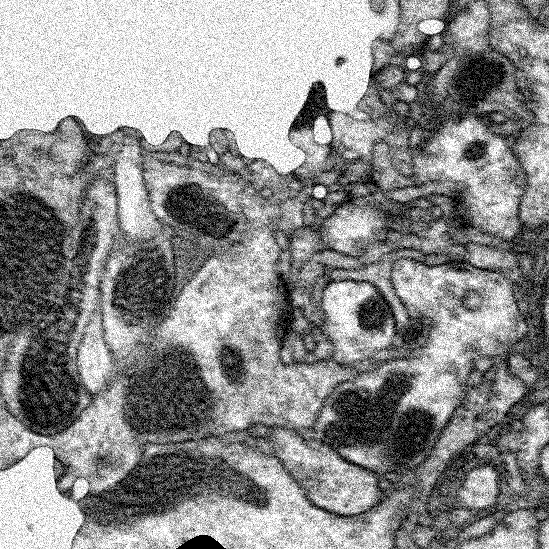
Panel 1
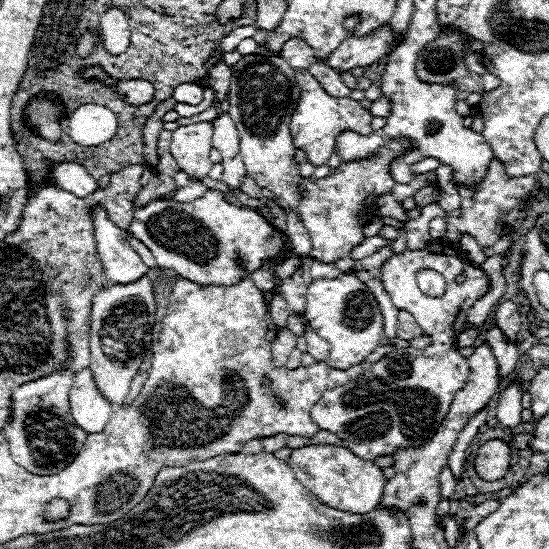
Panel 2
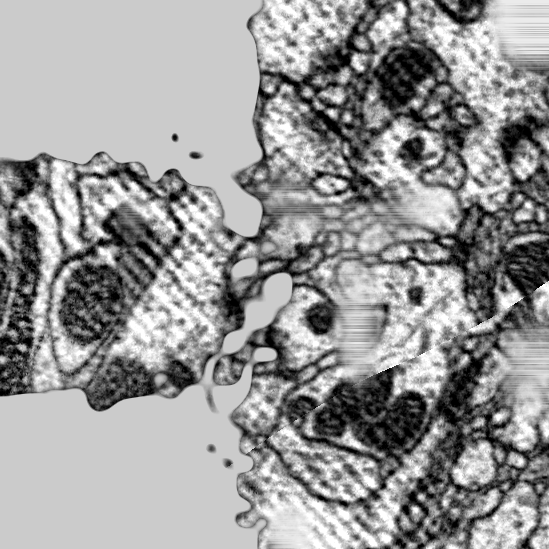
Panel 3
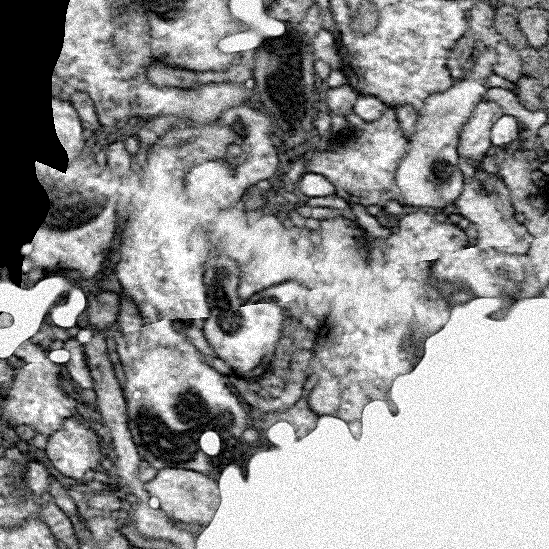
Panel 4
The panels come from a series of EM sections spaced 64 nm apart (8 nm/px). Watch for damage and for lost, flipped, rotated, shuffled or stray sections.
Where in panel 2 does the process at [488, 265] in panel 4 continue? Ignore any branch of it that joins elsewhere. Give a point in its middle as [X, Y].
[209, 241]

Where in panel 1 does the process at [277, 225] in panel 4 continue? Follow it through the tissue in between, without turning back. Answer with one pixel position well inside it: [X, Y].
[438, 242]

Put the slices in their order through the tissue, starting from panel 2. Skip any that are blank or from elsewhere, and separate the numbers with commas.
2, 1, 3, 4

